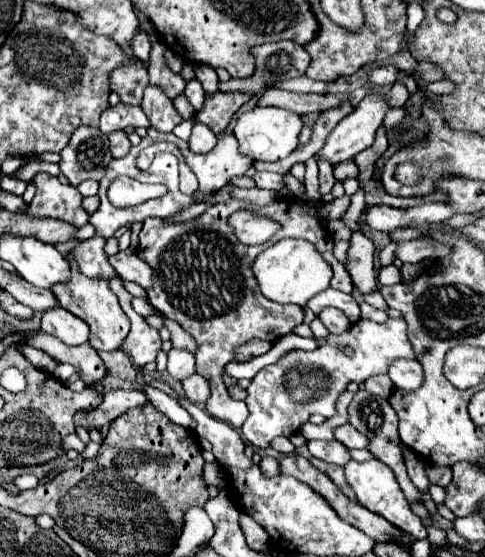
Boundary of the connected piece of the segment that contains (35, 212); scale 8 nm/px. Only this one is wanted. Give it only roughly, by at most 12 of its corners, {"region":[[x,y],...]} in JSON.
{"region":[[46,172],[32,184],[30,216],[88,222],[82,194]]}

